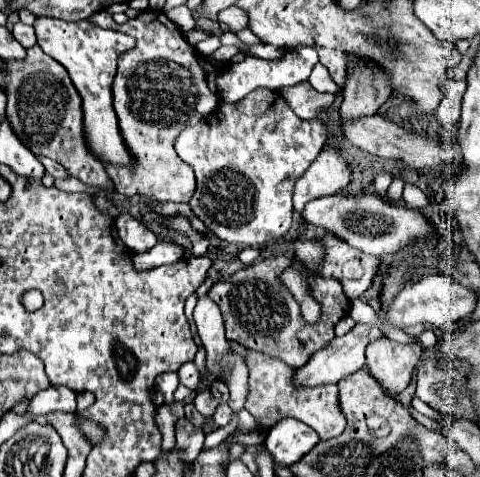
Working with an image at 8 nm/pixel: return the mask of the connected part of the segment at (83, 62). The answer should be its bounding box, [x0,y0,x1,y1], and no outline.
[34,17,136,167]

